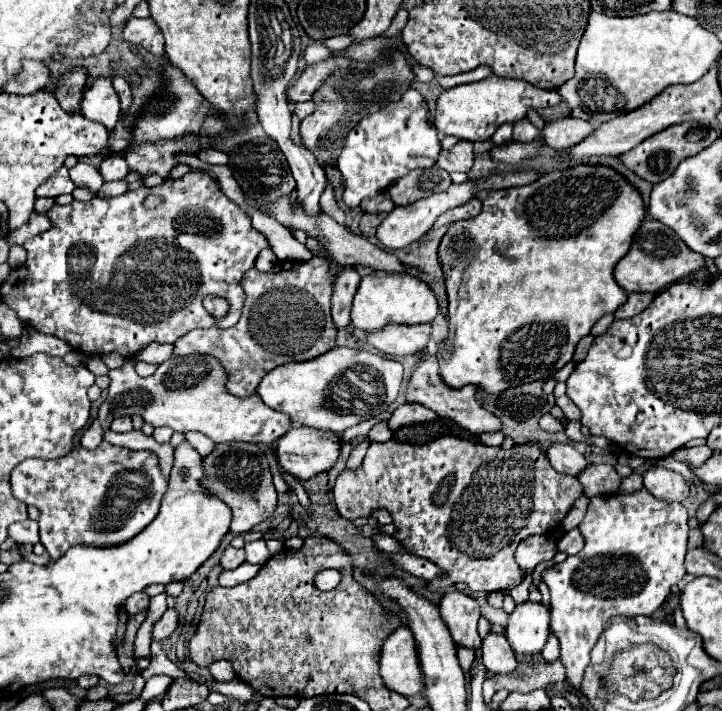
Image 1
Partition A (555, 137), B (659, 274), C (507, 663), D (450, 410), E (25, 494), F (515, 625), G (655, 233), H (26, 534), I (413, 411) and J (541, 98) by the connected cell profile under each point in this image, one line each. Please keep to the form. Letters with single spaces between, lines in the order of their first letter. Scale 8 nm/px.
A
B G
C
D
E
F
H
I
J

